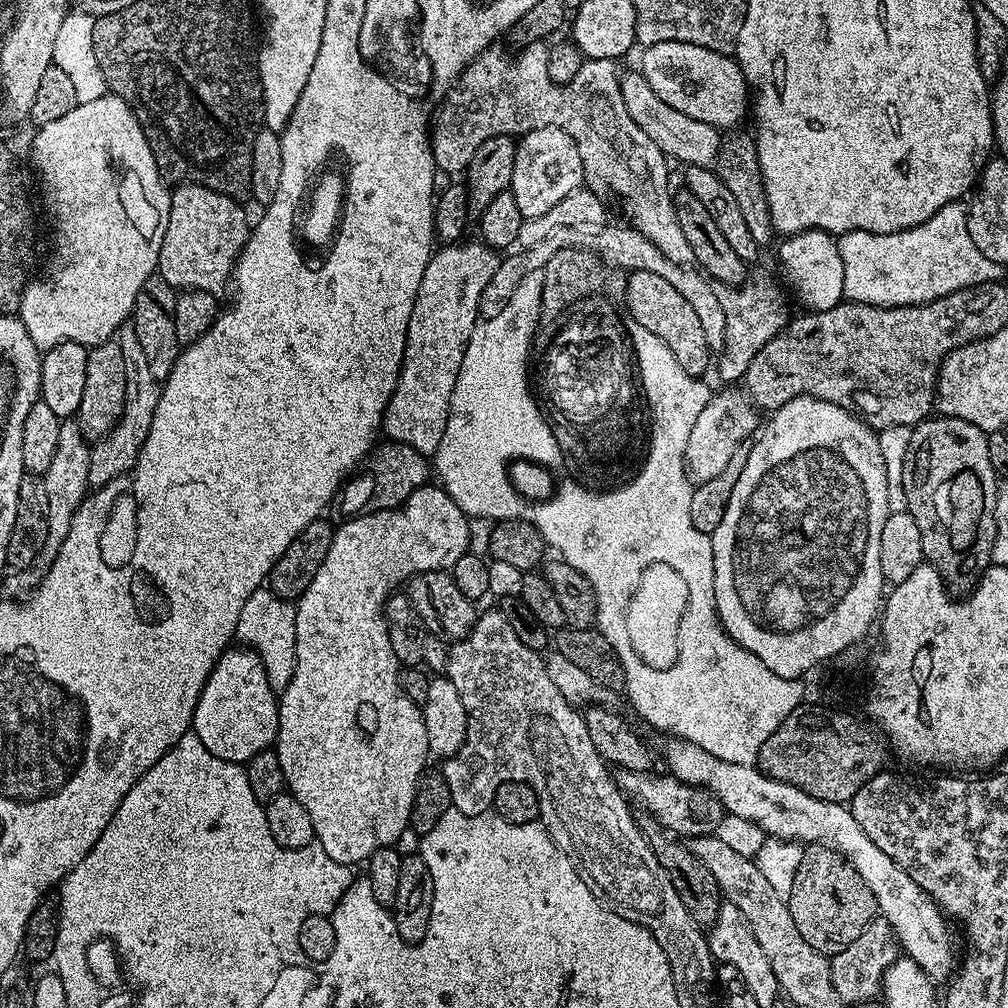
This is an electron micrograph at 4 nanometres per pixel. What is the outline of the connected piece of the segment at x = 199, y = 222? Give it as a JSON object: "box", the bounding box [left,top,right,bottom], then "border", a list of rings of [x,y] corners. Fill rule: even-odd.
{"box":[158,182,250,294],"border":[[[184,182],[173,187],[170,193],[172,205],[170,206],[169,225],[166,226],[165,238],[162,239],[158,275],[170,287],[177,290],[198,288],[213,294],[219,293],[219,288],[227,280],[229,283],[236,260],[240,257],[240,251],[244,249],[244,243],[248,240],[250,219],[248,220],[247,214],[244,213],[239,199],[223,196],[222,193],[210,190],[201,184]]]}

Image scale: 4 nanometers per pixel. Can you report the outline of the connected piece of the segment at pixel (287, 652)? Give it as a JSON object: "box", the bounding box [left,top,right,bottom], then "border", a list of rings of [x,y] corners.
{"box":[235,587,296,692],"border":[[[267,587],[259,588],[246,598],[246,606],[242,606],[242,614],[238,618],[235,639],[258,654],[262,666],[266,670],[266,678],[272,691],[283,692],[290,678],[294,678],[294,662],[296,661],[296,606],[291,600],[276,596]]]}

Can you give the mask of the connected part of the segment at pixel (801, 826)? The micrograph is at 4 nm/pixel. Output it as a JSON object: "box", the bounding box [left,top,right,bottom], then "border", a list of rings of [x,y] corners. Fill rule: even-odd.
{"box":[667,738,958,982],"border":[[[672,738],[667,742],[669,743],[667,771],[671,775],[687,784],[710,790],[718,798],[718,802],[724,807],[727,815],[746,818],[750,822],[754,822],[769,837],[778,840],[794,840],[805,846],[823,842],[829,848],[841,852],[845,860],[849,860],[854,866],[854,870],[858,870],[858,874],[862,874],[862,882],[866,882],[866,886],[870,886],[876,899],[879,915],[888,919],[887,927],[895,933],[899,947],[903,951],[904,948],[908,951],[905,952],[907,957],[914,961],[933,981],[941,982],[940,980],[944,979],[947,981],[955,973],[958,967],[958,952],[956,956],[956,944],[952,941],[951,934],[948,933],[949,917],[933,900],[930,893],[924,890],[918,882],[914,882],[914,878],[910,878],[910,874],[906,870],[902,870],[902,866],[898,866],[898,862],[894,862],[894,858],[890,858],[890,854],[882,854],[882,850],[878,850],[878,846],[870,840],[866,830],[862,830],[862,826],[858,826],[851,807],[822,802],[810,794],[798,790],[798,786],[790,786],[786,782],[778,782],[774,778],[764,775],[759,767],[752,765],[751,768],[748,764],[735,764],[732,760],[723,760],[722,757],[707,752],[704,749],[707,747],[703,743],[683,738]]]}

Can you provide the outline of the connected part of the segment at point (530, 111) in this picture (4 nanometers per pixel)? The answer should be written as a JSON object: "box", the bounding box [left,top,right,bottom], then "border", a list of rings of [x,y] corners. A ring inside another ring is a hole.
{"box":[430,41,693,266],"border":[[[545,41],[530,42],[519,49],[516,61],[512,61],[504,52],[496,52],[495,47],[483,48],[472,63],[464,68],[456,77],[440,113],[435,113],[434,127],[430,132],[432,161],[437,169],[444,172],[463,173],[467,169],[470,158],[474,158],[474,150],[486,142],[486,138],[510,136],[519,138],[525,132],[538,130],[542,126],[555,126],[558,130],[566,130],[570,138],[578,146],[578,154],[582,158],[585,177],[593,185],[601,189],[609,188],[614,195],[620,196],[624,203],[627,223],[637,228],[670,262],[685,266],[693,263],[690,242],[682,234],[682,226],[678,226],[676,201],[673,189],[668,189],[668,164],[664,152],[650,142],[649,136],[634,126],[634,118],[626,114],[626,102],[622,102],[620,93],[621,73],[616,72],[617,61],[585,59],[580,69],[568,84],[557,86],[548,77],[548,48]]]}

